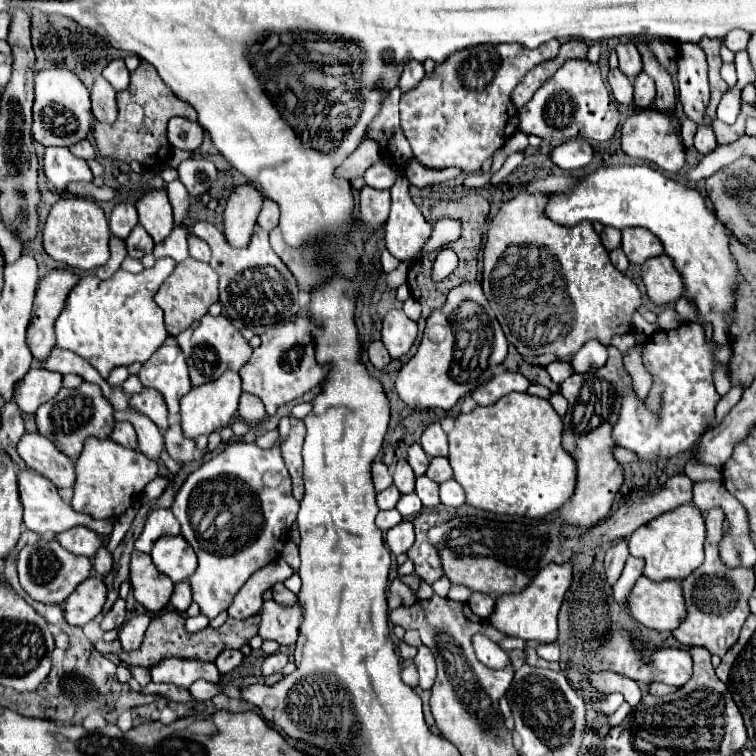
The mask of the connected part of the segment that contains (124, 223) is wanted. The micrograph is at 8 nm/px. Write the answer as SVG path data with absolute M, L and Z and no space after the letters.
M117 203L109 215L109 229L113 235L127 239L131 229L137 225L137 211L133 203Z

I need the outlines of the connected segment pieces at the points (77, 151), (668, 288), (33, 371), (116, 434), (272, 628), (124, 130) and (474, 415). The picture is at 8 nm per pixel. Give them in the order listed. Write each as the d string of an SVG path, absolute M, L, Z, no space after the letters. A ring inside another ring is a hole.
M87 139L75 143L73 147L69 147L69 151L71 151L75 157L81 157L81 159L95 159L95 147L93 147Z
M657 255L641 265L647 295L657 305L675 303L683 295L683 281L667 255Z
M31 367L27 375L15 385L15 403L23 413L35 413L39 405L47 403L61 389L61 375L43 367Z
M119 421L115 423L113 427L113 433L111 433L111 439L123 447L129 447L129 449L137 449L137 439L135 439L135 429L131 427L129 421Z
M265 601L261 609L261 625L257 635L263 641L277 641L279 645L287 647L293 645L299 635L299 623L303 615L299 611L299 605L295 607L283 607L275 601Z
M141 63L133 75L131 83L125 91L117 93L117 107L119 115L113 125L93 125L93 137L97 151L103 159L109 159L111 163L131 163L139 161L141 165L153 169L161 167L161 163L167 161L169 147L167 147L167 121L171 117L185 117L189 121L195 121L195 109L187 103L175 99L167 87L163 87L163 81L155 75L155 67L149 63ZM135 107L143 109L143 121L135 123Z
M509 393L509 395L501 397L495 405L475 407L467 415L461 413L455 419L455 427L449 431L449 463L451 463L451 469L453 469L453 479L465 489L467 505L471 505L475 509L499 513L499 515L521 515L531 517L531 519L543 519L543 517L551 515L553 511L557 511L561 505L565 505L571 499L571 495L575 493L575 483L577 483L577 465L575 465L575 459L563 449L561 435L563 435L563 421L555 413L555 409L551 407L551 403L545 401L545 399L541 399L541 397L527 395L527 393Z

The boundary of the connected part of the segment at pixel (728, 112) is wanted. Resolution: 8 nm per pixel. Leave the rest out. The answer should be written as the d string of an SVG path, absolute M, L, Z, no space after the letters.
M733 87L733 89L727 89L725 95L721 97L721 103L717 107L717 119L727 123L727 125L733 125L737 121L737 115L739 115L739 107L741 107L741 101L739 101L739 93L741 89L739 87Z

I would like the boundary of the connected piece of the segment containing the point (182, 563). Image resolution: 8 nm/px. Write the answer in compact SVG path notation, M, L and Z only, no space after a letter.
M181 535L159 537L151 551L151 559L159 573L167 575L173 583L187 581L197 567L197 555Z

